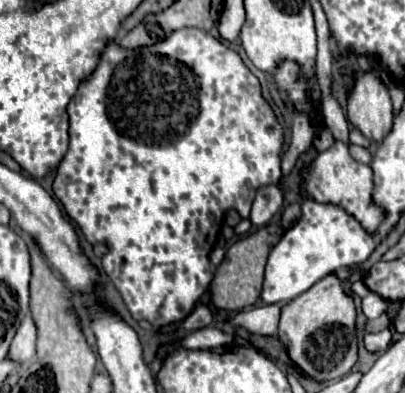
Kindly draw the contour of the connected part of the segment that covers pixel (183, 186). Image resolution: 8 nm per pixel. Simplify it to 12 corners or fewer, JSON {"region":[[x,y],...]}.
{"region":[[106,45],[54,195],[128,311],[182,321],[280,181],[240,55]]}

